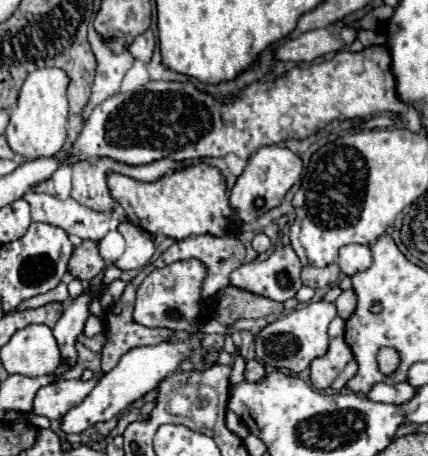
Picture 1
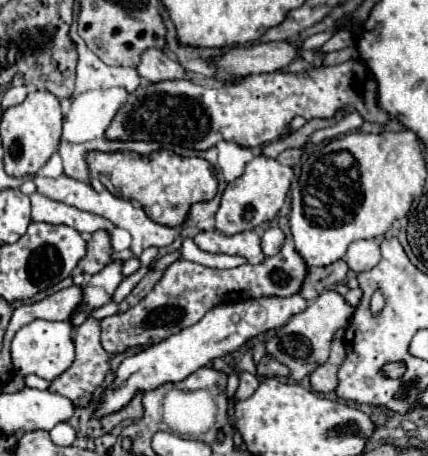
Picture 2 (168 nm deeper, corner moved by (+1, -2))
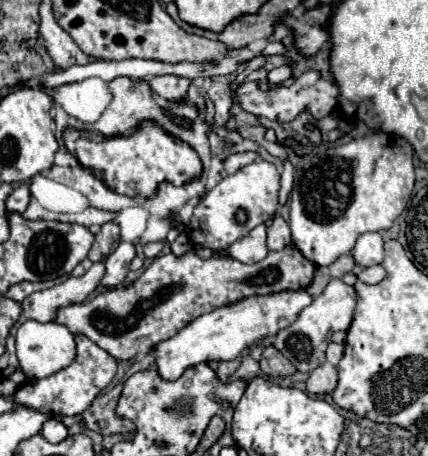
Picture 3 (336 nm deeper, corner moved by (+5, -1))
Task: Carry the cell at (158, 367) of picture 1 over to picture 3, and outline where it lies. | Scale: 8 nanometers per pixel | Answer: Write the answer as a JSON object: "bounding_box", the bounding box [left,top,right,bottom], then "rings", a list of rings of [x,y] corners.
{"bounding_box":[152,289,312,381],"rings":[[[298,289],[298,291],[280,291],[260,297],[246,297],[238,303],[224,305],[210,313],[204,313],[192,323],[188,323],[186,327],[182,327],[174,337],[154,345],[152,353],[156,357],[154,361],[156,371],[162,379],[174,381],[192,365],[236,359],[254,341],[262,337],[272,337],[280,329],[292,325],[292,321],[296,321],[296,317],[300,315],[300,311],[310,303],[312,297],[304,289]]]}

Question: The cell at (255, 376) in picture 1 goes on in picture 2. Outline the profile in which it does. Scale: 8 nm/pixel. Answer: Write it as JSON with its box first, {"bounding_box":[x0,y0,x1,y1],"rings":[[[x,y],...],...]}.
{"bounding_box":[258,354,290,376],"rings":[[[266,354],[260,362],[258,362],[258,374],[260,376],[290,376],[290,370],[276,362],[276,358],[272,358],[270,354]]]}

